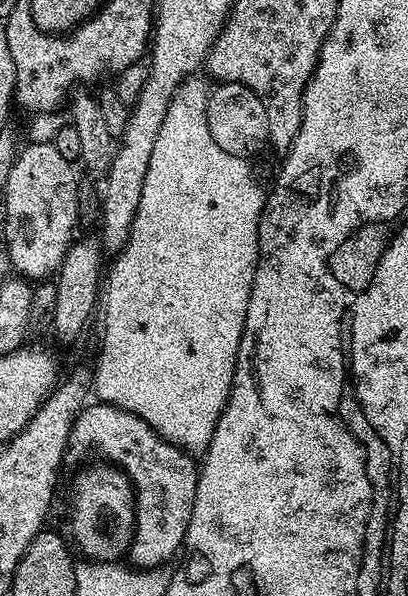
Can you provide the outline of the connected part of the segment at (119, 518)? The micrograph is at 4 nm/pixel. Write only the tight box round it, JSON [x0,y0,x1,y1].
[70,464,134,563]

